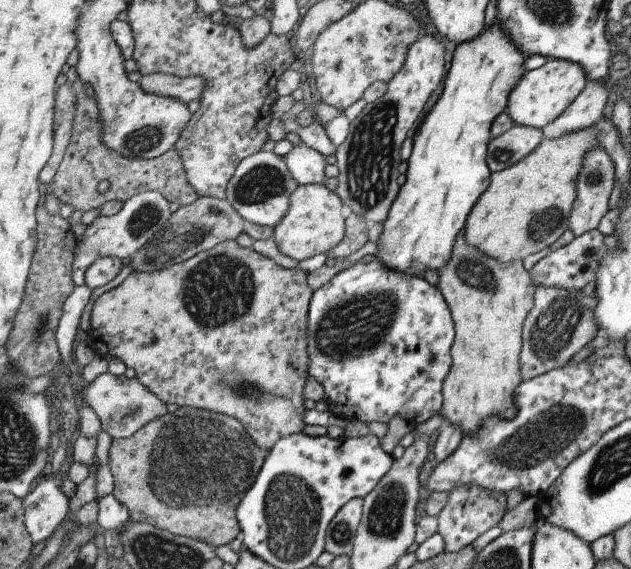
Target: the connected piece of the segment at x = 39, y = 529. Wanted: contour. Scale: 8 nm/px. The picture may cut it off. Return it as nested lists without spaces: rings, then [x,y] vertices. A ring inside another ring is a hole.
[[[43,476],[37,485],[22,499],[23,522],[31,543],[39,546],[53,535],[65,519],[68,498],[48,476]]]

